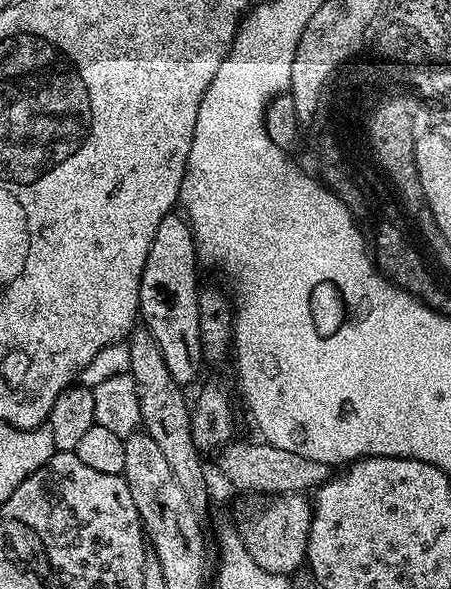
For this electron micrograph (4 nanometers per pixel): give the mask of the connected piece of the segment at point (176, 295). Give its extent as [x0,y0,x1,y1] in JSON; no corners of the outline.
[138,214,204,385]

